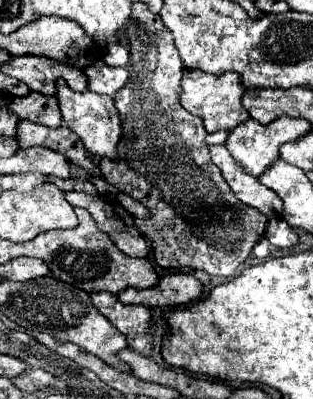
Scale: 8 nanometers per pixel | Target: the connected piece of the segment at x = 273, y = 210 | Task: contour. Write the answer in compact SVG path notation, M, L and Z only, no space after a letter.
M210 145L210 157L212 157L212 163L222 171L224 181L230 185L238 201L250 207L256 207L268 219L282 215L282 199L272 189L264 187L256 177L248 175L232 159L232 155L224 145Z

